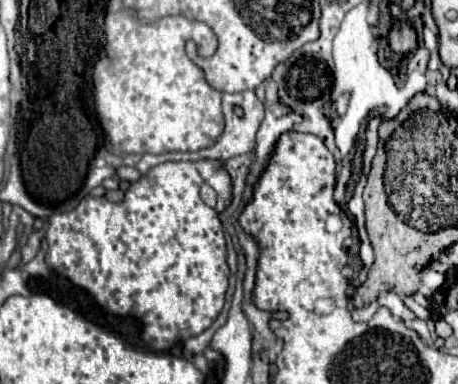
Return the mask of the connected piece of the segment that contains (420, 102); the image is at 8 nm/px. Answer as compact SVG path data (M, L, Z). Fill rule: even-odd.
M420 92L420 94L416 94L410 100L410 104L406 106L406 110L412 114L416 110L442 110L442 106L440 106L440 102L434 96L430 96L426 92Z

